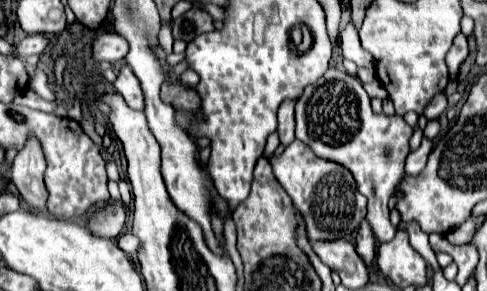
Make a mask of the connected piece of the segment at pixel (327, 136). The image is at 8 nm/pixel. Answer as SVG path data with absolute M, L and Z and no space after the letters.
M329 66L317 82L305 88L295 106L295 122L299 128L295 130L295 136L317 156L335 160L351 170L357 188L367 198L367 222L371 224L375 238L379 242L393 240L395 226L389 222L387 204L403 178L405 158L411 152L409 138L413 128L397 114L375 114L361 80L335 66Z

